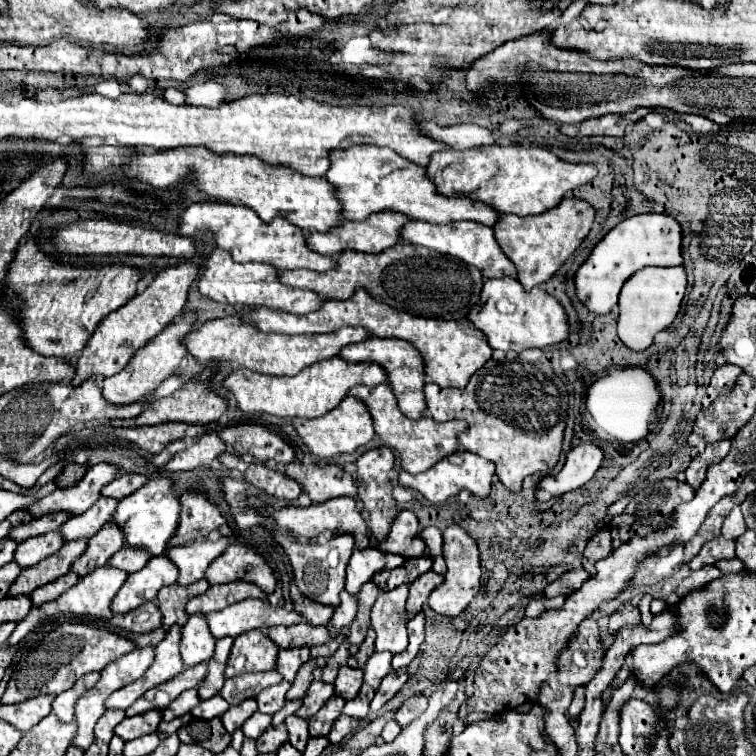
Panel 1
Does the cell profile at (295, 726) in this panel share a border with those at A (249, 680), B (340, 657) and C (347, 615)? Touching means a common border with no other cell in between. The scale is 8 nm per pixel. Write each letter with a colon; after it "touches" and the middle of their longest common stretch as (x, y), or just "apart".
A: apart
B: apart
C: apart

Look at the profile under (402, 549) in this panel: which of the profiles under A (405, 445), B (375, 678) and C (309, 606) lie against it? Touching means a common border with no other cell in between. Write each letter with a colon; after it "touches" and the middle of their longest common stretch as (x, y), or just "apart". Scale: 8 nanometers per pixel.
A: apart
B: apart
C: apart

